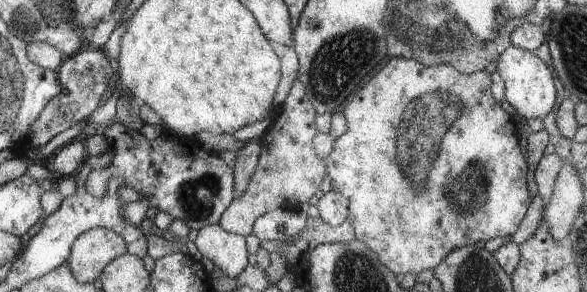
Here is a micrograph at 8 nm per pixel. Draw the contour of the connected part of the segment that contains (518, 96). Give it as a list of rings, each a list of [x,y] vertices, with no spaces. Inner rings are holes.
[[[511,45],[502,53],[497,64],[497,71],[505,84],[505,99],[515,109],[518,117],[523,117],[525,121],[535,117],[543,119],[549,111],[555,109],[557,89],[553,83],[553,73],[537,55],[533,55],[533,52],[529,50]]]

